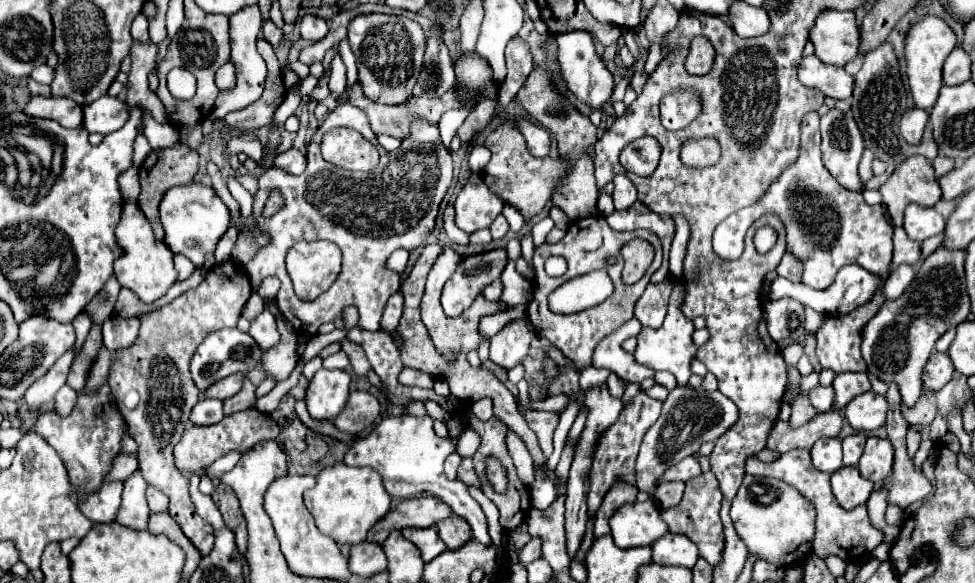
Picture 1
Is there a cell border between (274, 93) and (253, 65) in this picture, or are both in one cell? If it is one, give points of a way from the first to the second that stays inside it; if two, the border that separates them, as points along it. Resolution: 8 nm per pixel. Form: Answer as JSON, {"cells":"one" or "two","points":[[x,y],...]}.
{"cells":"two","points":[[224,120],[228,113],[245,109],[248,105],[255,103],[264,92],[267,65],[257,50],[257,42],[260,35]]}

